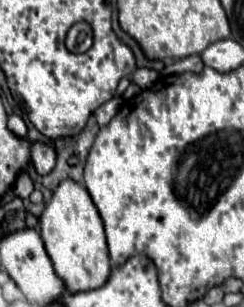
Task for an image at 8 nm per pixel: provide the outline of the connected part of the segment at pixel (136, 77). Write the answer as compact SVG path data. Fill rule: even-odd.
M138 67L132 75L132 83L140 85L140 89L148 89L152 87L152 83L158 79L158 71L154 69L146 69L146 67Z

